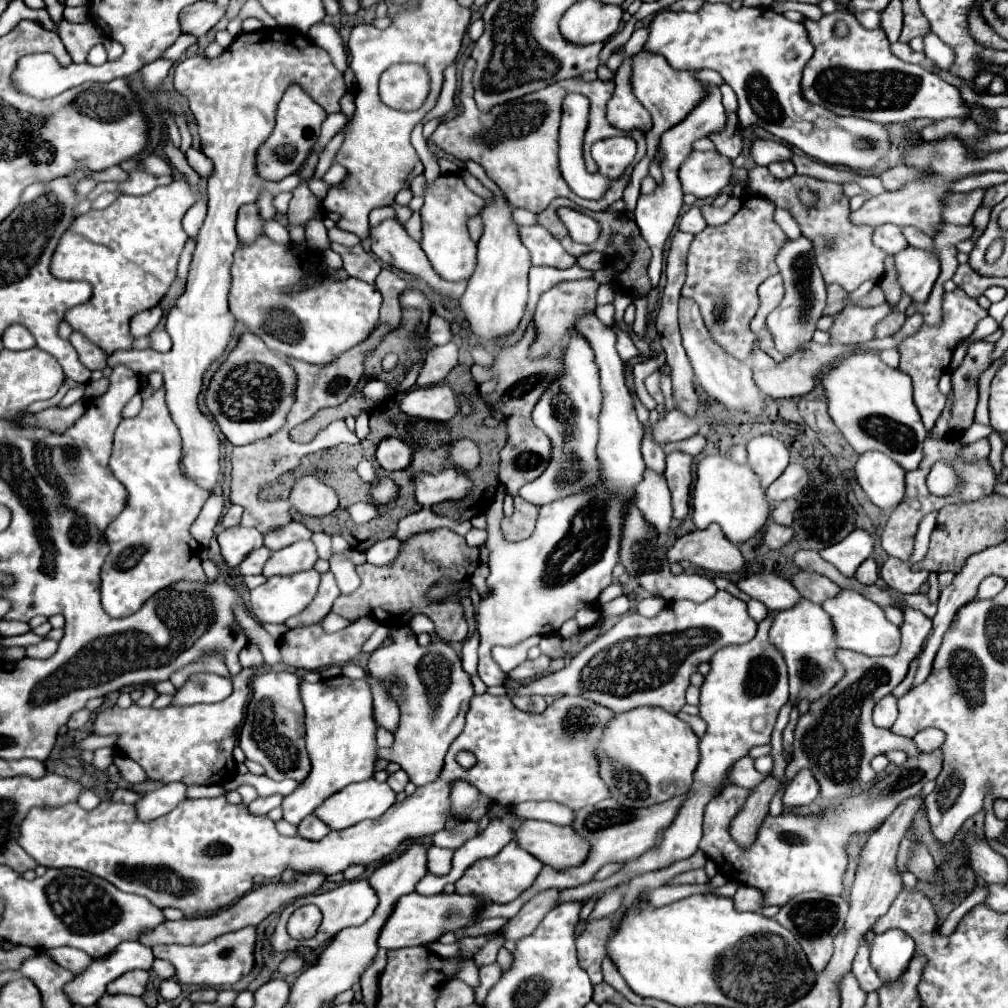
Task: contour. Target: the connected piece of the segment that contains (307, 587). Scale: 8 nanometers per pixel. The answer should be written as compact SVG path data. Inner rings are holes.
M307 570L291 576L273 576L251 590L251 612L265 624L285 624L287 618L305 610L317 594L321 574Z

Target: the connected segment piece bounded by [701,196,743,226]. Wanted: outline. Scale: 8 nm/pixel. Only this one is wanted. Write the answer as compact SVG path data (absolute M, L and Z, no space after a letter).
M731 196L729 202L723 208L715 208L711 204L705 204L705 206L701 206L701 212L703 212L703 216L705 216L709 226L723 226L725 222L729 222L739 212L741 204L743 204L741 198Z

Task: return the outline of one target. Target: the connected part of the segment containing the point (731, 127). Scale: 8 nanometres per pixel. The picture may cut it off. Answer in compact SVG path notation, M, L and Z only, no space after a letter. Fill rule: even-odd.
M727 112L727 122L725 122L725 128L719 130L719 132L713 132L707 136L717 152L729 156L729 158L737 158L741 152L743 152L743 140L745 140L745 134L743 134L743 128L739 124L739 118L735 112Z

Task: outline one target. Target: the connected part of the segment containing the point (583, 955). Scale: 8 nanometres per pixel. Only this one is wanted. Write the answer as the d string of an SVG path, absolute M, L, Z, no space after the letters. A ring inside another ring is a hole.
M601 918L601 920L587 920L585 930L577 936L579 964L589 974L593 984L603 982L601 962L607 956L605 944L607 944L609 932L611 932L611 920Z

